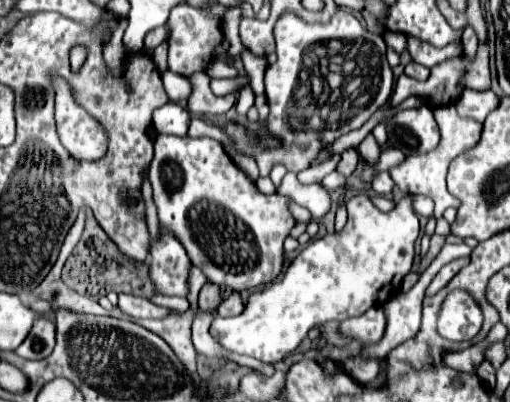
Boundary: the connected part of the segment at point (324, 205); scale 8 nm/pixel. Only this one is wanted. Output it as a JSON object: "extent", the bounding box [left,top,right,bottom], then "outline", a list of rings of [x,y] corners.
{"extent":[277,173,331,218],"outline":[[[293,173],[285,175],[277,193],[289,195],[295,203],[309,209],[314,218],[327,215],[331,207],[331,198],[324,188],[318,184],[301,185],[297,181],[297,175],[293,175]]]}

